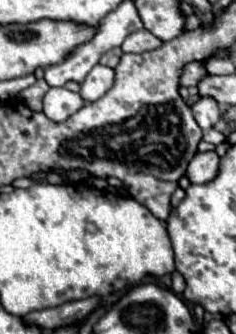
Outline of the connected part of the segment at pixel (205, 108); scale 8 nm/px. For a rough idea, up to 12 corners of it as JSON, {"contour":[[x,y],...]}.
{"contour":[[200,98],[192,112],[202,130],[220,122],[220,104]]}

